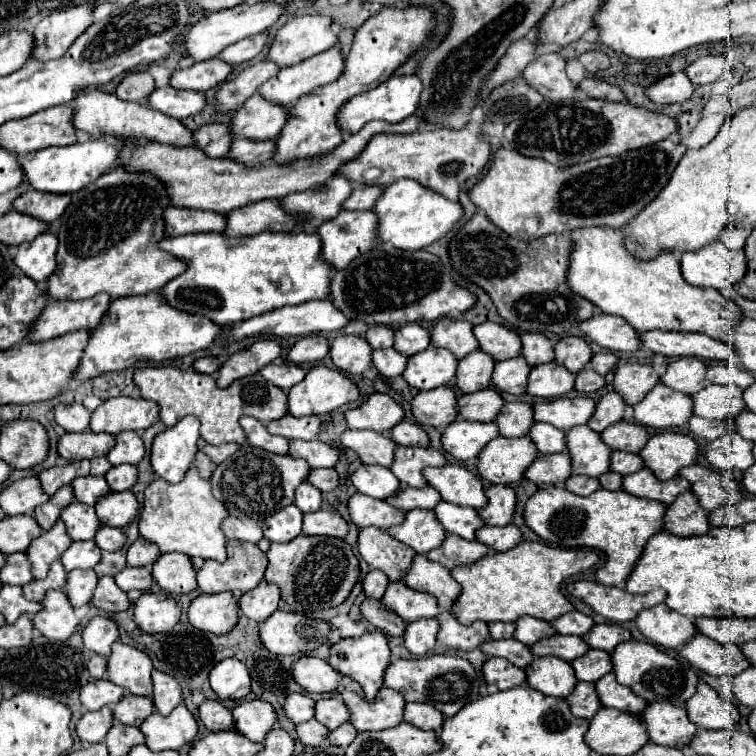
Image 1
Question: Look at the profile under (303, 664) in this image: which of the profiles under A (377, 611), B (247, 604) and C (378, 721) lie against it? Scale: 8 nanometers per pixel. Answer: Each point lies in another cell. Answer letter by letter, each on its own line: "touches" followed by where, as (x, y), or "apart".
A: apart
B: apart
C: touches (339, 684)

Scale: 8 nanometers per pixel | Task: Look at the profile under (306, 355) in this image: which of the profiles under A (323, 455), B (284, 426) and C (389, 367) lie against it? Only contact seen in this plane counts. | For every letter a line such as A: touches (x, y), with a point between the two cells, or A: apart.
A: apart
B: apart
C: apart

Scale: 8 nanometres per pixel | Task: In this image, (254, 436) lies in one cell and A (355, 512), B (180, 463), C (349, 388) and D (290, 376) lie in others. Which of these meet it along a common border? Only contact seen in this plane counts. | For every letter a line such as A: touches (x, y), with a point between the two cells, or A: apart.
A: apart
B: apart
C: apart
D: apart

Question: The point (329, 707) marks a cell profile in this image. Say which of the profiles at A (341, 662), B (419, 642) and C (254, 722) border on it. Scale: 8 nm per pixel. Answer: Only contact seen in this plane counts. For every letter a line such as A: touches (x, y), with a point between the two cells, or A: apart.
A: apart
B: apart
C: apart

